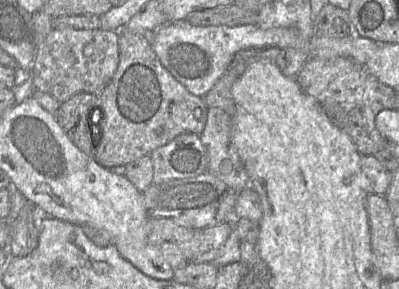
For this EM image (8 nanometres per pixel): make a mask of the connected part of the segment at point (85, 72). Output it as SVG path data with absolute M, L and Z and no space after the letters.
M55 27L38 46L32 79L34 91L50 94L63 102L79 92L99 96L111 81L119 63L119 32L101 29Z

